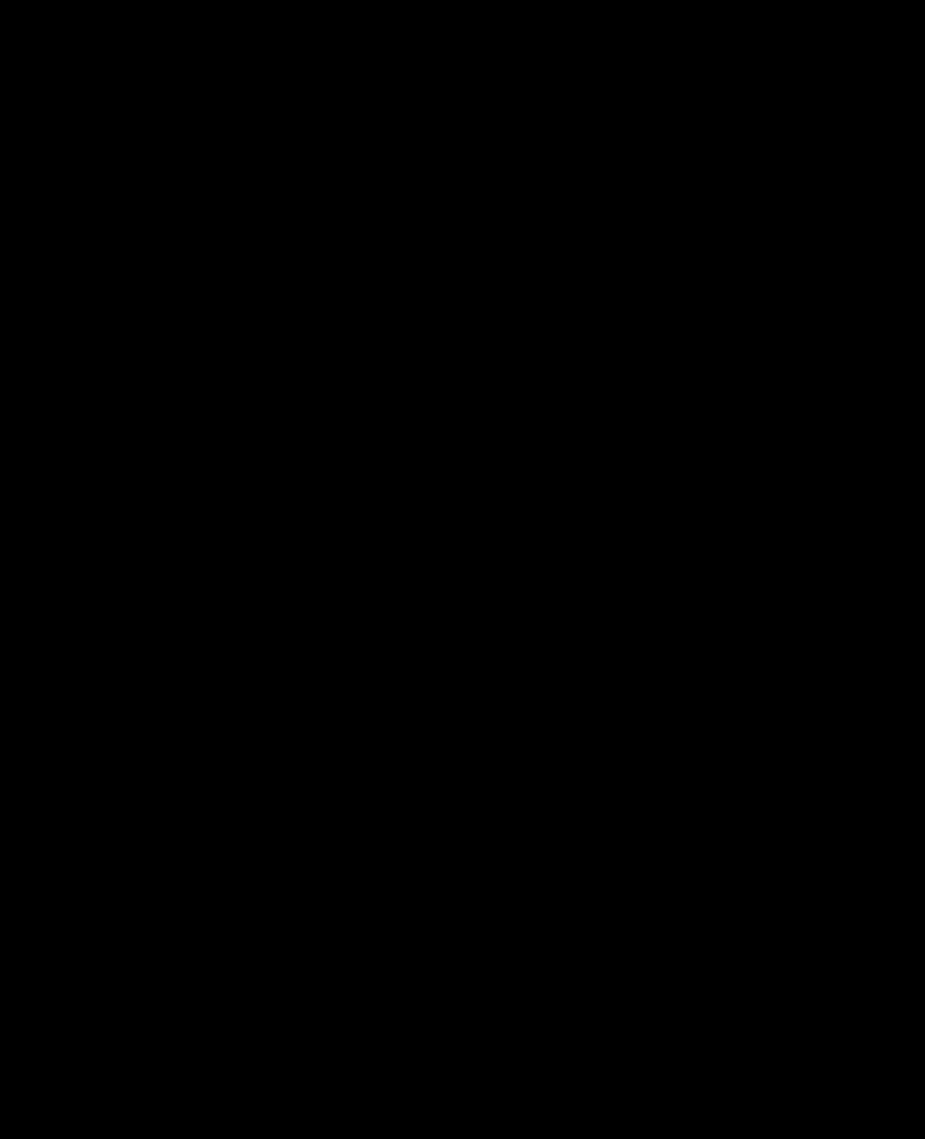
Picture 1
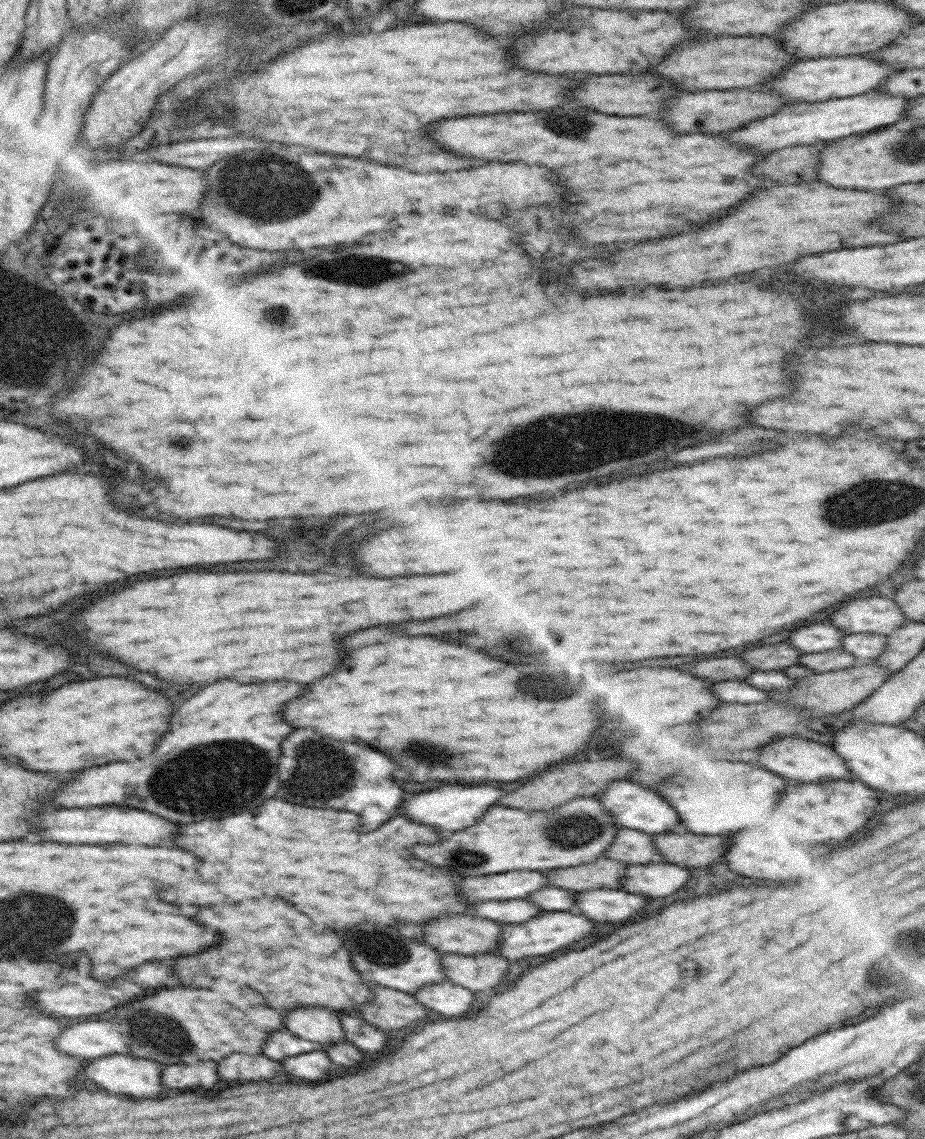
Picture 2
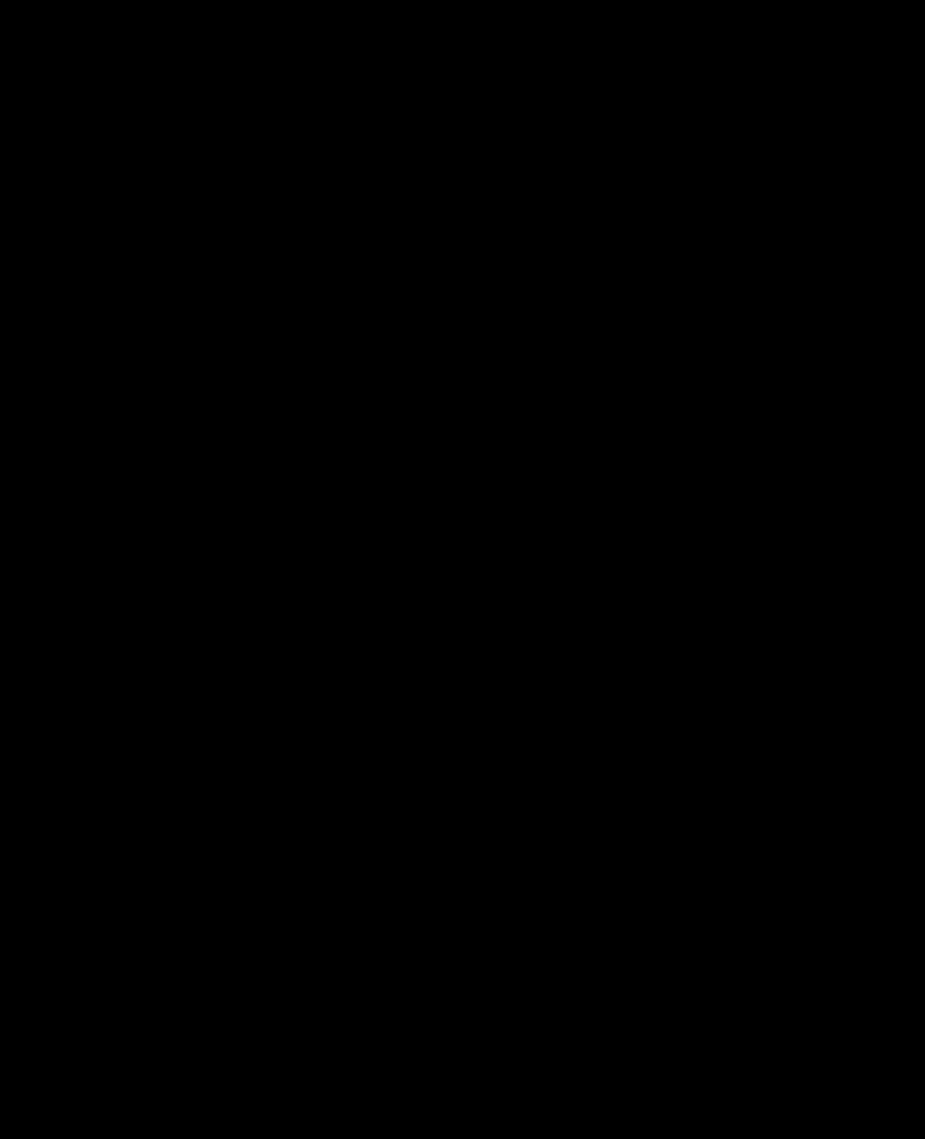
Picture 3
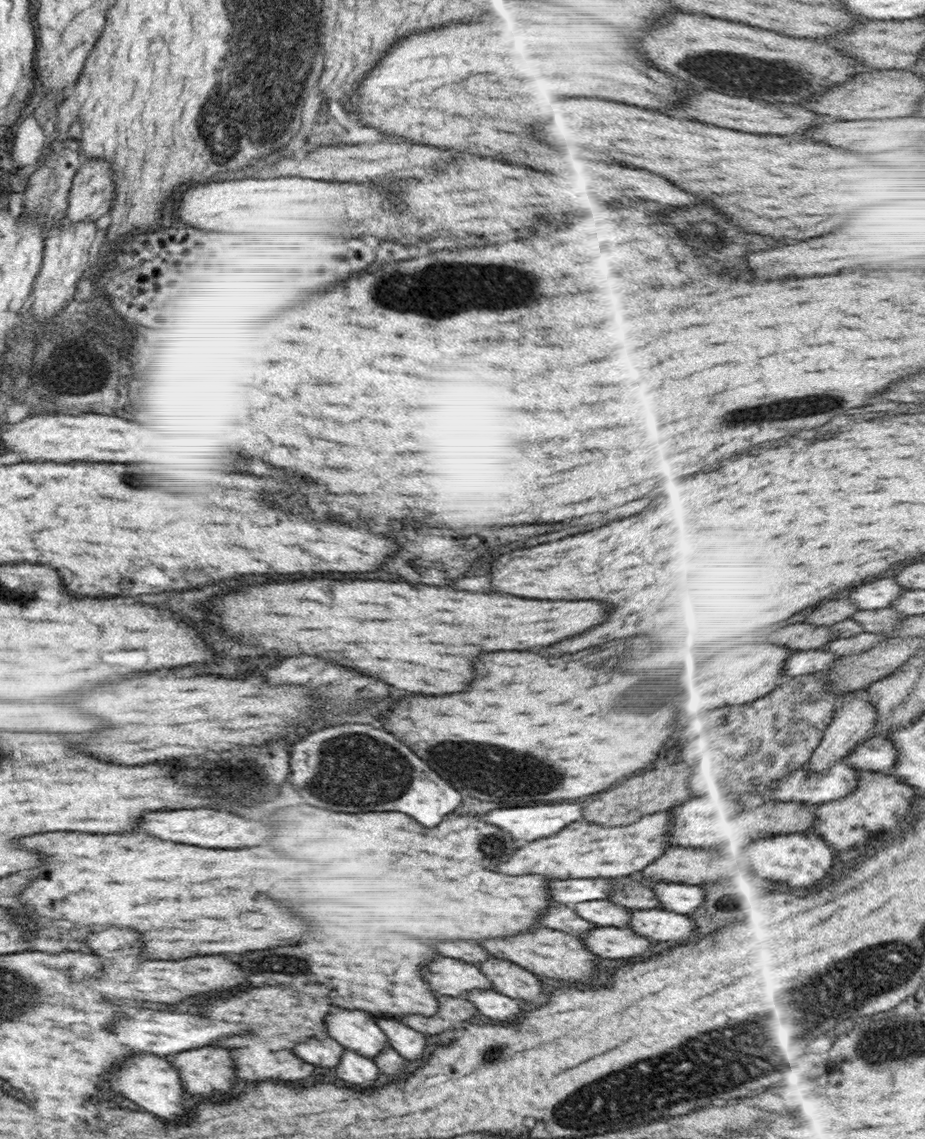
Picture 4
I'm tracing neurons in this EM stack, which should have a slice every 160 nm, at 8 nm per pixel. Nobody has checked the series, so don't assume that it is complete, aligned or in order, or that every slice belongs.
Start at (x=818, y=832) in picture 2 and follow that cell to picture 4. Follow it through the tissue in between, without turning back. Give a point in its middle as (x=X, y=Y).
(x=877, y=802)

